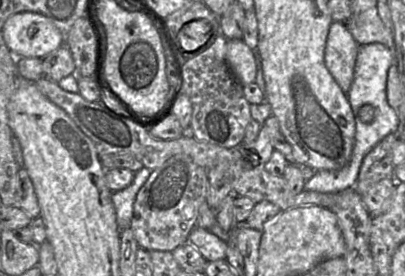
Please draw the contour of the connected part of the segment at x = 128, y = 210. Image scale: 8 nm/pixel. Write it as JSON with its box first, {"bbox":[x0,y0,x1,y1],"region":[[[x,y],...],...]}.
{"bbox":[112,167,153,233],"region":[[[143,167],[135,172],[132,183],[125,189],[112,192],[112,202],[115,207],[116,220],[120,233],[130,228],[134,214],[134,202],[136,195],[144,183],[148,180],[153,170]]]}

